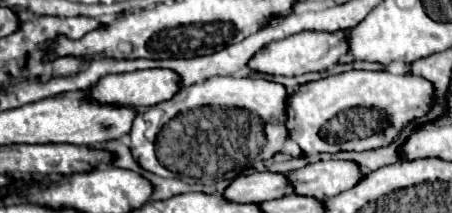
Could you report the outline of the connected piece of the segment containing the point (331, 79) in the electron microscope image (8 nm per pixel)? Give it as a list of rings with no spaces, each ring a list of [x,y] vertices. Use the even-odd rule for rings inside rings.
[[[351,70],[351,72],[337,74],[337,76],[327,76],[317,82],[309,82],[309,84],[301,86],[299,92],[291,94],[287,100],[287,116],[289,116],[287,128],[289,128],[289,138],[295,140],[303,148],[305,154],[341,152],[341,150],[363,152],[363,150],[375,150],[379,146],[389,146],[409,122],[423,118],[431,106],[435,106],[435,86],[431,86],[431,82],[427,82],[425,78],[419,78],[415,74],[395,76],[385,70],[381,70],[381,72]],[[357,106],[377,108],[389,116],[389,124],[381,130],[383,136],[381,136],[381,132],[375,132],[369,138],[349,138],[347,142],[345,140],[329,142],[319,136],[321,128],[335,114],[339,114],[341,110],[347,110],[347,108],[357,108]]]

